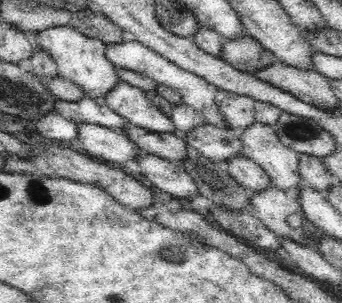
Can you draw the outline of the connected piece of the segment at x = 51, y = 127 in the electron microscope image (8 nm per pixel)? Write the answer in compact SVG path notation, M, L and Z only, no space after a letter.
M56 111L44 113L40 119L32 119L36 130L48 139L74 146L78 142L79 130L76 123L62 117Z

